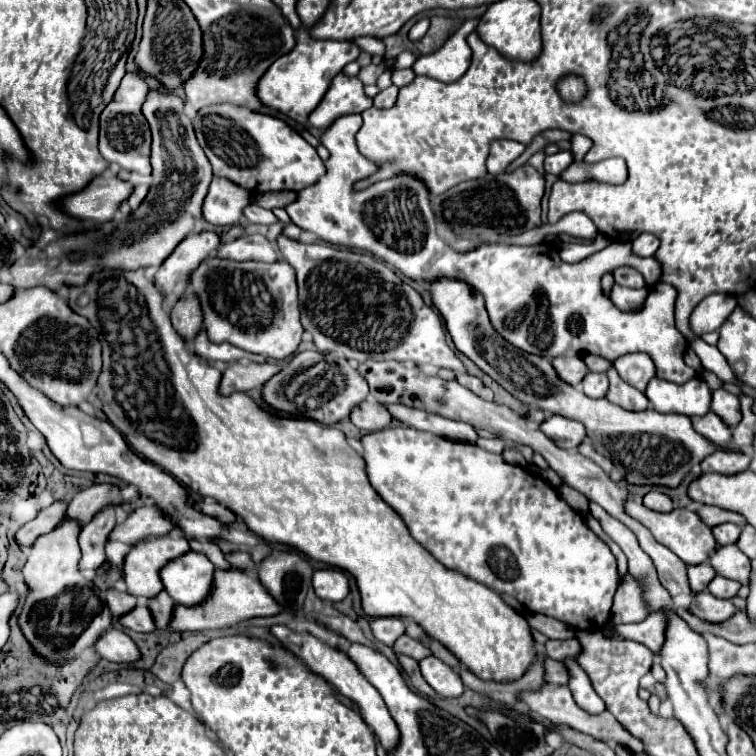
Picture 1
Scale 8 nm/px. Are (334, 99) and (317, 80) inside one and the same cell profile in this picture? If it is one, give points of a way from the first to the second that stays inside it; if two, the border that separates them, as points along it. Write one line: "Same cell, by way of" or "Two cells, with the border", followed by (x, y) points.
Two cells, with the border (306, 125), (310, 113), (316, 109), (324, 98), (334, 77), (338, 73), (343, 72)

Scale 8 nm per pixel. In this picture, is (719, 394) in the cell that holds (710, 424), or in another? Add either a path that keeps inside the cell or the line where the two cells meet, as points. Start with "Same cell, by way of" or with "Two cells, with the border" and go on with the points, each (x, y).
Two cells, with the border (711, 410), (714, 413), (716, 413), (718, 417), (720, 417), (724, 425), (727, 425), (731, 430), (733, 430)

